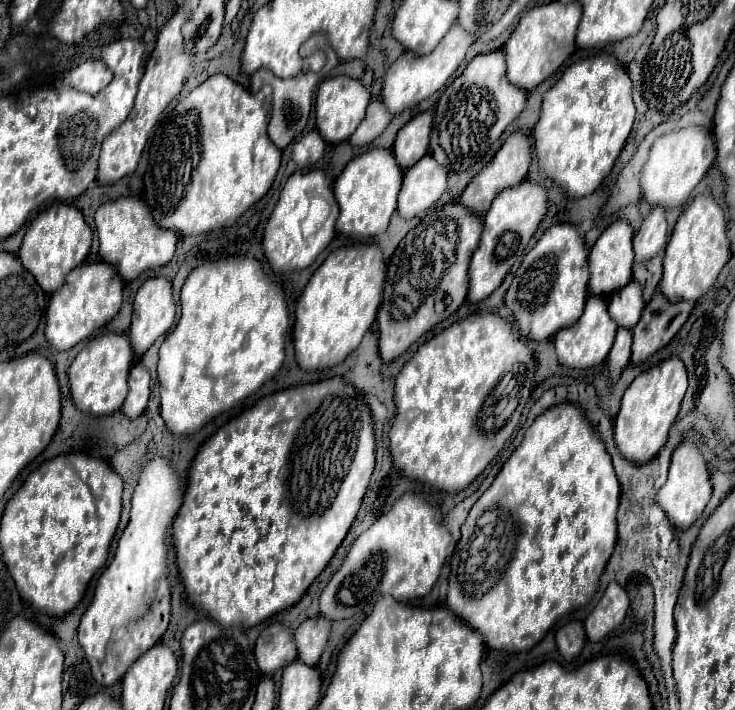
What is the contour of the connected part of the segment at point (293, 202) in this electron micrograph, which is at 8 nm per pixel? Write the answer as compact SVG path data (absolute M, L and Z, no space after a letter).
M322 171L292 173L286 181L280 199L266 223L262 247L264 255L274 273L300 271L314 263L314 259L328 247L336 229L338 205L335 201L332 183Z

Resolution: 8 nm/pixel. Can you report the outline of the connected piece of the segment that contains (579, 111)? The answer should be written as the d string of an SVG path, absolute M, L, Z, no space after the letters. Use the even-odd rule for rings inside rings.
M610 53L588 57L570 65L552 89L544 93L540 119L532 131L540 173L552 179L572 199L596 191L612 171L632 123L632 83L626 69Z

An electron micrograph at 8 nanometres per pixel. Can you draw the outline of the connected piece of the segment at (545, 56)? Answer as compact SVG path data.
M552 1L548 5L532 7L526 11L504 45L506 65L508 65L508 81L520 89L532 91L544 79L548 79L574 51L576 27L580 23L582 7L578 3L562 3Z

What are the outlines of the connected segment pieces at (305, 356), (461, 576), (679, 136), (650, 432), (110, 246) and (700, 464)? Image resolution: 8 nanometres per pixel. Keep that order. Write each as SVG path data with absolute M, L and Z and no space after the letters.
M378 245L342 247L328 255L304 287L294 321L296 361L304 371L328 369L342 363L376 321L384 287L384 259Z
M560 403L544 411L536 421L528 427L522 443L516 447L516 451L510 455L510 459L504 463L500 473L496 475L494 483L486 489L486 493L476 501L472 507L468 519L462 525L462 537L454 549L452 561L450 561L450 587L448 587L448 599L446 605L448 609L464 619L470 627L476 627L486 639L486 645L490 649L498 651L508 651L508 653L520 653L520 651L530 651L552 627L558 619L570 611L584 607L598 591L600 585L600 575L614 551L616 545L616 511L618 511L618 501L620 501L620 483L616 479L612 459L604 449L604 441L600 435L596 435L596 429L588 423L584 417L582 409L574 403Z
M684 127L658 137L650 149L650 157L644 163L640 177L640 189L646 203L652 207L660 205L664 209L682 207L688 201L694 187L704 179L714 159L716 159L716 141L712 133L704 131L702 127Z
M678 357L666 359L664 363L640 373L632 385L626 389L622 397L620 411L614 419L614 439L618 451L634 461L634 463L648 463L652 461L658 451L668 441L668 431L678 417L682 397L688 387L686 367Z
M122 197L112 203L104 203L96 211L96 229L100 239L100 257L114 265L122 279L132 281L148 269L166 265L176 249L178 233L162 229L154 223L152 213L140 197Z
M686 439L676 447L676 451L672 455L672 465L670 465L670 471L668 471L668 479L658 489L656 503L660 505L660 509L666 513L668 521L676 529L688 529L702 515L704 507L708 505L710 495L712 495L712 481L710 481L708 465L706 465L700 449L690 439Z

